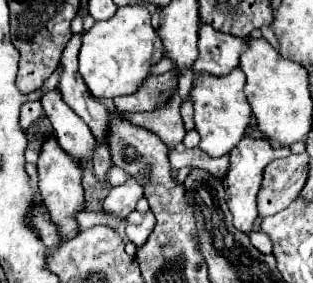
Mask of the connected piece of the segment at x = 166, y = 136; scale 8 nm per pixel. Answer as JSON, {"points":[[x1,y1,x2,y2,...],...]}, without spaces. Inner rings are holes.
{"points":[[175,93,163,107,159,107,155,111,147,111,147,113,117,111,117,113,127,117,127,121,153,131,163,143,167,143,169,149,175,149,185,137,185,127,183,127,181,115,179,115,179,107,181,107,181,99]]}

